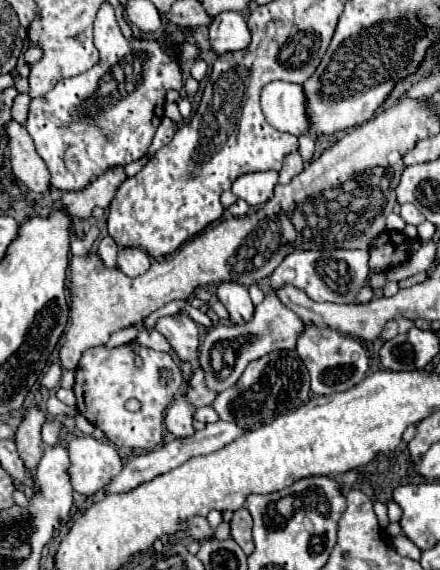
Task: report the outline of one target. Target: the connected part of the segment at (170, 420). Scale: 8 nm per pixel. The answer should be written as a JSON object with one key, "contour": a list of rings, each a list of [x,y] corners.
{"contour":[[[179,396],[165,414],[165,426],[175,438],[187,438],[195,434],[193,428],[193,408],[187,404],[185,396]]]}

